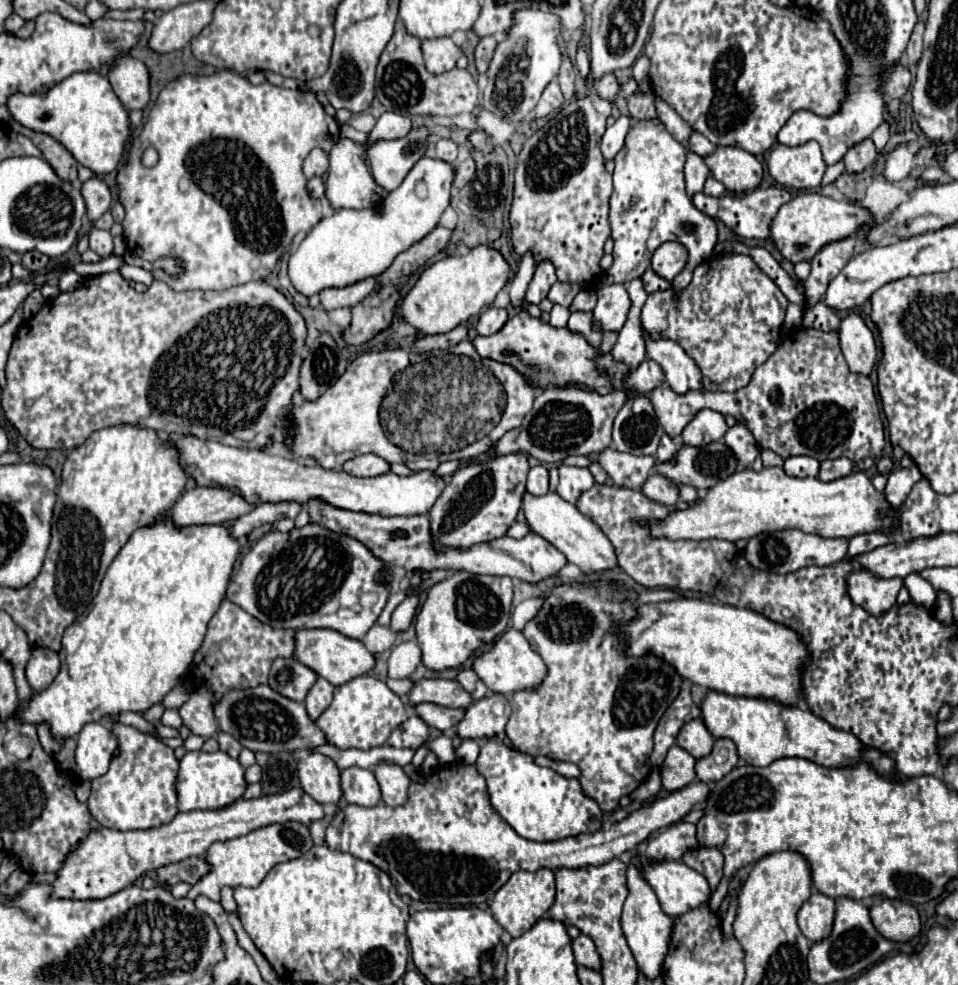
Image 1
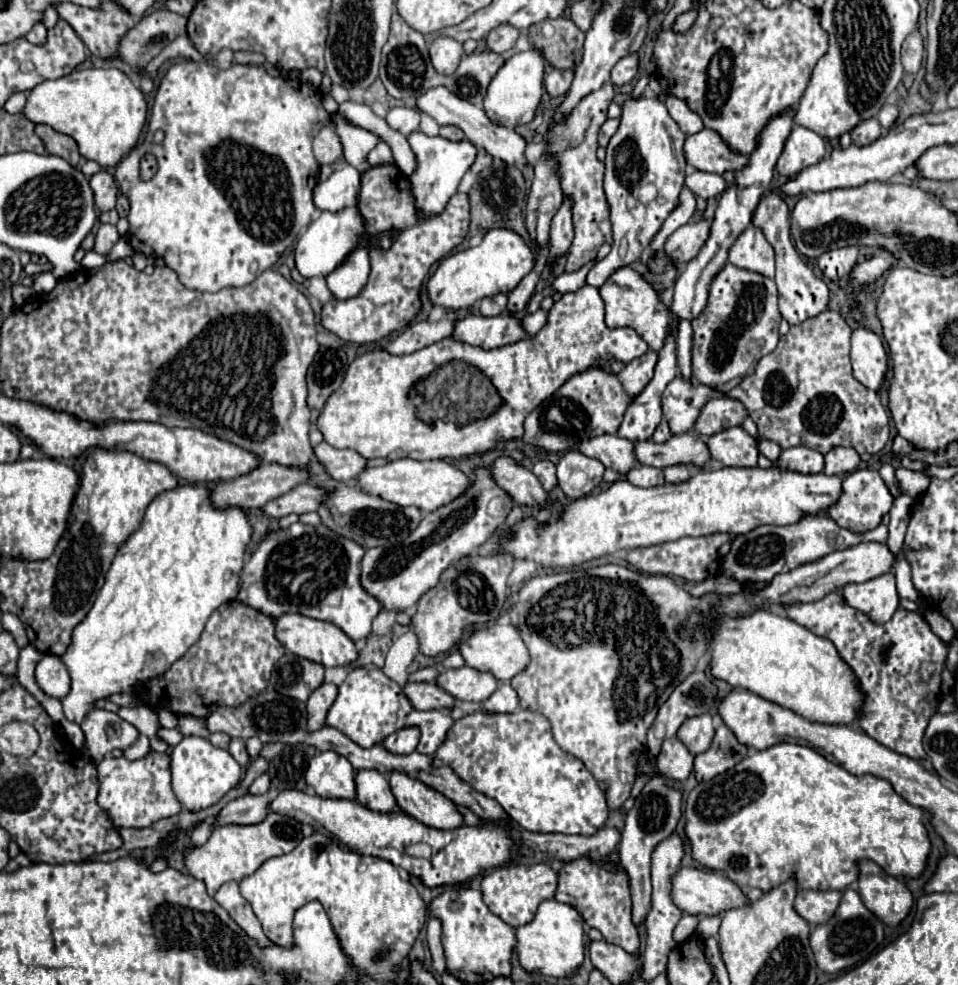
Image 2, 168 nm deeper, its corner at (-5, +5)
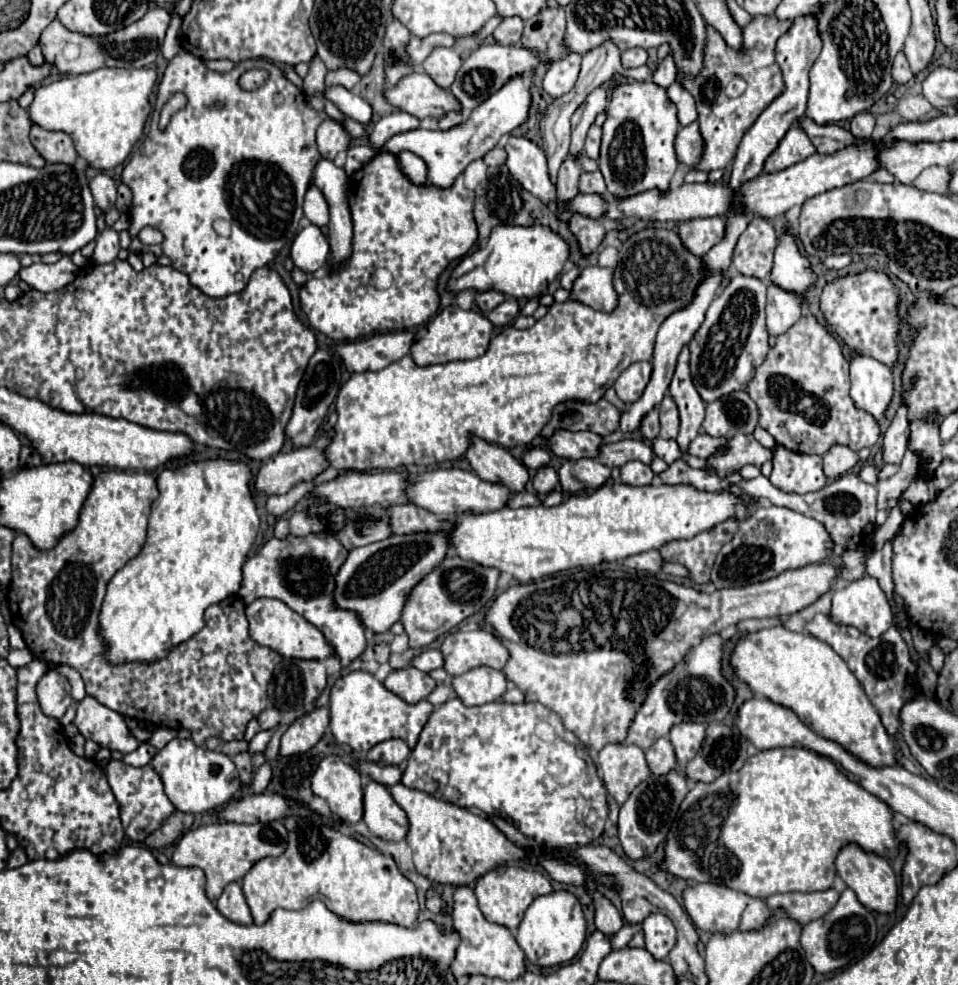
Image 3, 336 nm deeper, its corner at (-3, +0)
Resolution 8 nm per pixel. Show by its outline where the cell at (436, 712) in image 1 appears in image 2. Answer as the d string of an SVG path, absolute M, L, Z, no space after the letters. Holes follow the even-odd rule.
M414 681L402 687L404 695L410 699L412 707L428 711L428 709L450 709L454 705L454 697L446 693L434 681Z

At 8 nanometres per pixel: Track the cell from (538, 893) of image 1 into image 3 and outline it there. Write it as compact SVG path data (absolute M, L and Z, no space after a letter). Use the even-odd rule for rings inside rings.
M498 866L490 872L486 872L484 876L480 876L476 880L476 888L474 894L478 898L478 906L482 910L482 914L486 916L488 922L506 926L508 930L516 930L518 924L524 918L524 912L528 910L528 906L532 904L534 898L550 894L554 888L550 884L550 878L544 876L542 872L536 872L534 868L528 866Z

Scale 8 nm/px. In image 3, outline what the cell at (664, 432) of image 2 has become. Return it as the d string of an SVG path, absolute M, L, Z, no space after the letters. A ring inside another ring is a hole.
M654 408L650 414L646 414L646 418L642 420L642 426L640 426L640 434L642 434L646 440L654 440L654 438L658 438L658 434L660 434L658 408Z

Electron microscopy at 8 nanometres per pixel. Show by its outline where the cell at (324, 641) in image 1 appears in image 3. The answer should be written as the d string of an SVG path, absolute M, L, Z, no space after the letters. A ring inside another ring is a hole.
M272 598L254 600L252 604L246 606L246 616L250 622L250 636L258 644L272 648L280 656L300 658L300 660L326 660L334 656L334 648L328 644L324 634L314 624L310 624L304 616L300 616L280 600L272 600Z

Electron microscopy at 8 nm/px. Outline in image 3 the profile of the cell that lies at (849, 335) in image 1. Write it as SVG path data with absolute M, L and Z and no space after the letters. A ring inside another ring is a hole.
M856 354L850 362L850 382L854 404L880 420L894 392L890 368L872 356Z

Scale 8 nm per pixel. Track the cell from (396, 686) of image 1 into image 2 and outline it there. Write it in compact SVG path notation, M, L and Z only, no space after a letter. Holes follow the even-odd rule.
M422 667L416 673L412 673L408 681L434 681L438 675L440 671L436 667Z

